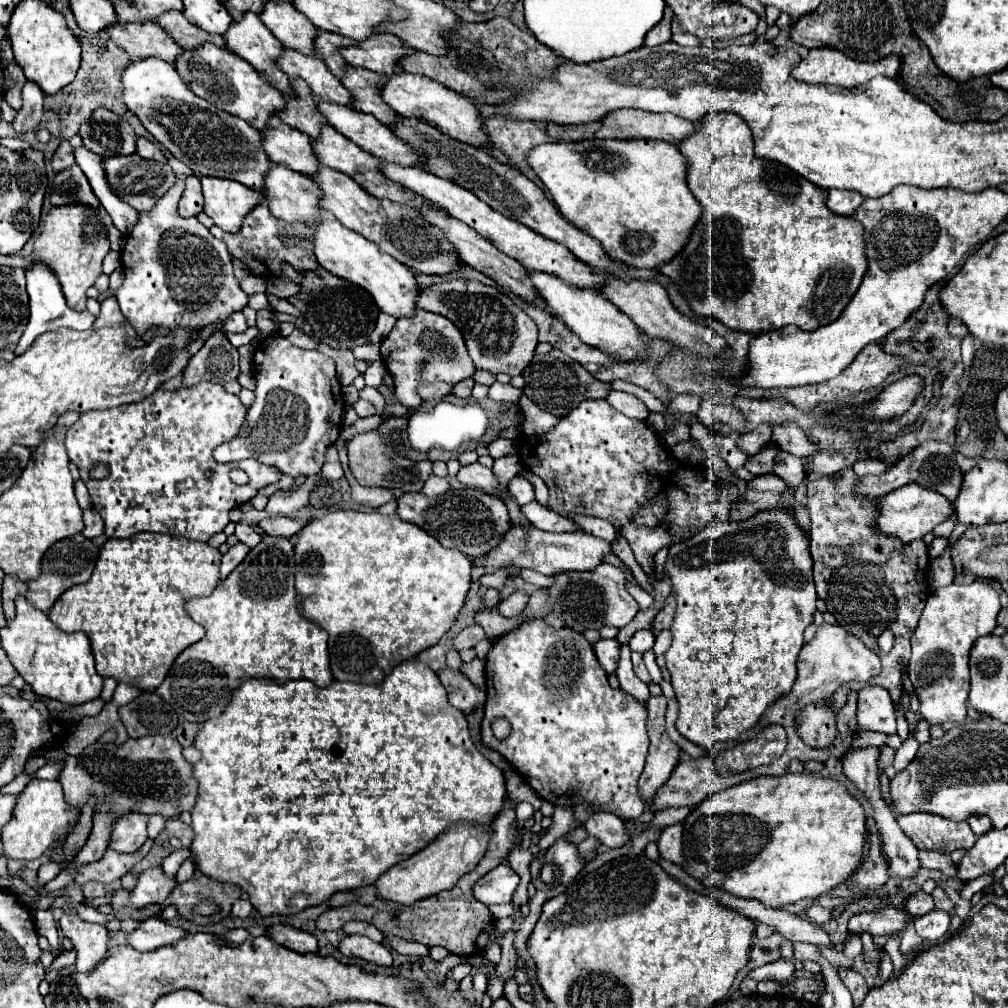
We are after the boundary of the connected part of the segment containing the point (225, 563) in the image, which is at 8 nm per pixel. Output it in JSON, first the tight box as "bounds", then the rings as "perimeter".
{"bounds":[220,544,248,578],"perimeter":[[[236,544],[236,546],[230,546],[230,550],[222,556],[222,564],[220,564],[220,576],[226,578],[242,560],[244,556],[248,554],[248,546],[246,544]]]}

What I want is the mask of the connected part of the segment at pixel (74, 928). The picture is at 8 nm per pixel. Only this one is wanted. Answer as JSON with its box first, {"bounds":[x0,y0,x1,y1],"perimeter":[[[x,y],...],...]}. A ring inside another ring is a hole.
{"bounds":[60,914,108,972],"perimeter":[[[62,914],[60,928],[76,950],[75,965],[78,972],[89,972],[106,956],[108,930],[102,924],[84,922],[76,914]]]}

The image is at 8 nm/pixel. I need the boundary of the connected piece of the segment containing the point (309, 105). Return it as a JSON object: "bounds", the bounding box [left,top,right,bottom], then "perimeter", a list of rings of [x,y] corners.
{"bounds":[278,78,326,138],"perimeter":[[[301,78],[290,79],[292,88],[296,90],[296,98],[286,98],[288,108],[278,112],[280,120],[286,122],[288,126],[308,134],[310,138],[320,136],[320,128],[326,124],[326,118],[316,106],[316,98],[310,90],[310,86]]]}

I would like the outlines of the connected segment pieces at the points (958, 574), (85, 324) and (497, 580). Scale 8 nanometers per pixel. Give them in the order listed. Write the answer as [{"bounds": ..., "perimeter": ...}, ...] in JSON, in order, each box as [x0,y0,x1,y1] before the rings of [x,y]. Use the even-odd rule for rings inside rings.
[{"bounds":[952,526,996,584],"perimeter":[[[976,526],[968,528],[958,542],[952,546],[952,562],[954,562],[954,582],[962,584],[964,578],[988,576],[986,564],[978,558],[982,548],[992,546],[996,540],[994,526]],[[984,568],[984,570],[982,570]]]},{"bounds":[16,262,94,356],"perimeter":[[[34,262],[26,268],[26,282],[28,282],[28,294],[30,294],[30,320],[28,320],[28,326],[16,346],[16,356],[24,354],[30,344],[34,342],[36,336],[44,334],[44,332],[50,332],[50,330],[58,330],[62,326],[68,326],[68,328],[76,328],[76,330],[90,330],[90,326],[94,324],[94,316],[90,312],[74,312],[66,306],[66,300],[64,300],[64,294],[62,294],[62,288],[60,288],[60,282],[56,280],[56,274],[50,270],[50,266],[46,266],[44,262]]]},{"bounds":[479,568,507,590],"perimeter":[[[499,568],[492,574],[486,574],[479,579],[482,586],[493,587],[502,590],[507,580],[506,572],[504,569]]]}]

